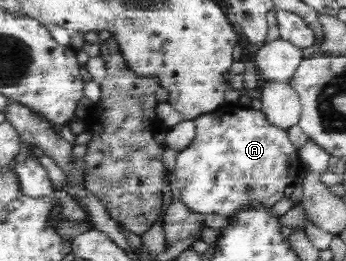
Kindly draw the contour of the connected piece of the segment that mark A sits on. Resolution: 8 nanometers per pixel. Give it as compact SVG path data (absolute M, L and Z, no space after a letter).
M225 103L216 112L198 116L194 122L194 138L188 147L176 154L173 170L181 191L180 199L190 211L202 216L214 213L230 217L248 204L273 207L299 178L302 164L297 149L288 139L286 130L269 122L264 111L243 107L238 103Z

